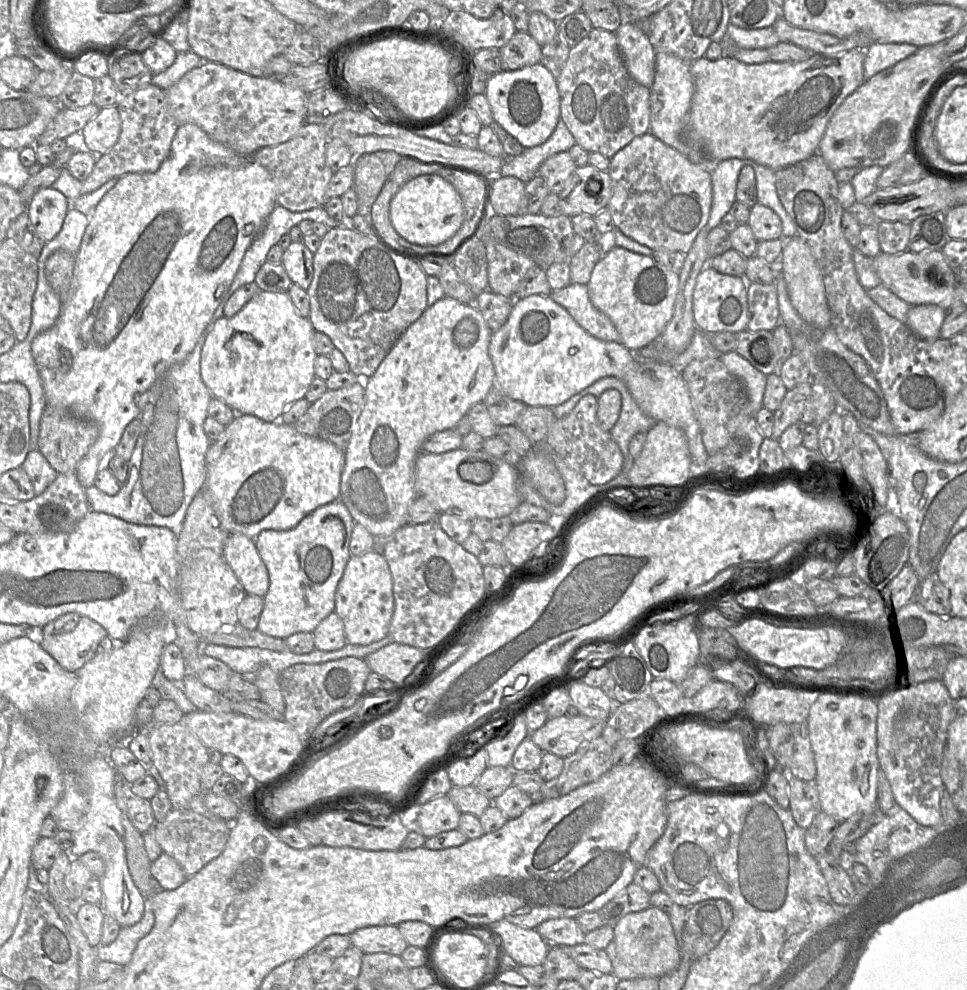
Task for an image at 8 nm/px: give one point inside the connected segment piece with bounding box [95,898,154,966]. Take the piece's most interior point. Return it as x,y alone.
120,951

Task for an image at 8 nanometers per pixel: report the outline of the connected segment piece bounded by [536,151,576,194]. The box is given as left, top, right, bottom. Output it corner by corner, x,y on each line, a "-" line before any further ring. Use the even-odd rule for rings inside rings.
568,151
559,152
541,164
536,176
541,176
544,179
549,194
559,194
575,169
576,165

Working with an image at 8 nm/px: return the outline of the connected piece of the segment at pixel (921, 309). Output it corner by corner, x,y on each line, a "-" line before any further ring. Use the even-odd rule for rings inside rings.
912,305
906,326
919,338
933,341
940,338
940,329
947,311
937,305

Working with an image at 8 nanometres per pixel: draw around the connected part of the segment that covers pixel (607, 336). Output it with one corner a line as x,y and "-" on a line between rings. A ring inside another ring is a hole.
571,283
568,286
552,290
550,298
568,311
577,324
593,337
608,341
620,343
620,336
612,321
604,313
596,309
590,301
587,285

